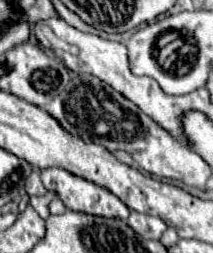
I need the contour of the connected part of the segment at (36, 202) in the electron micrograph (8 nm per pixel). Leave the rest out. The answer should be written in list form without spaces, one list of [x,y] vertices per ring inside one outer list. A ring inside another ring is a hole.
[[[49,192],[49,194],[41,196],[41,198],[31,198],[31,206],[35,208],[35,212],[39,212],[41,218],[47,218],[49,216],[49,202],[53,198],[57,198],[57,194],[53,194],[53,192]]]

